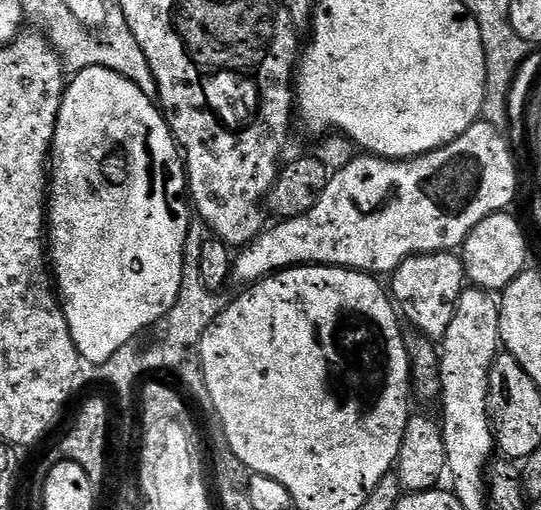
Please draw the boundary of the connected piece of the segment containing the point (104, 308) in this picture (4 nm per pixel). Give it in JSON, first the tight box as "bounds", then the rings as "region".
{"bounds":[45,66,191,364],"region":[[[83,66],[75,79],[66,83],[61,100],[61,108],[55,125],[55,140],[49,155],[49,205],[45,210],[45,222],[49,227],[49,258],[53,263],[53,274],[63,307],[63,314],[69,324],[70,335],[77,347],[80,359],[93,364],[105,363],[111,356],[134,341],[139,332],[147,329],[155,322],[166,319],[177,302],[181,288],[181,272],[183,271],[183,249],[185,236],[191,227],[191,206],[189,203],[189,187],[187,171],[177,141],[168,127],[166,115],[153,101],[152,95],[141,92],[137,84],[133,84],[125,76],[113,72],[104,66]]]}

